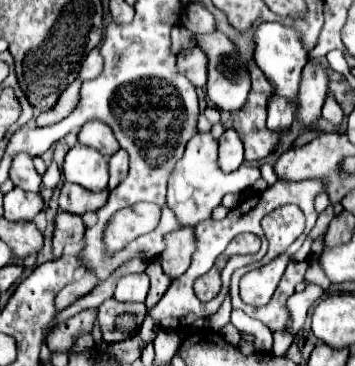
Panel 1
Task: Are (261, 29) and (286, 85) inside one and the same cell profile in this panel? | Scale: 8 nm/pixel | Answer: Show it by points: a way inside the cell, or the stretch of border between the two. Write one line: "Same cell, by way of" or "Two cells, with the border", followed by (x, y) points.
Same cell, by way of (272, 58)

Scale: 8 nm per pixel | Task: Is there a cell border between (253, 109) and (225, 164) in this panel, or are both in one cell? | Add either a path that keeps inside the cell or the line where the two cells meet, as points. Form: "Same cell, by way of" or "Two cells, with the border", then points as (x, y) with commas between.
Two cells, with the border (232, 128), (238, 133), (238, 136), (242, 141), (244, 147), (244, 158), (246, 162)

